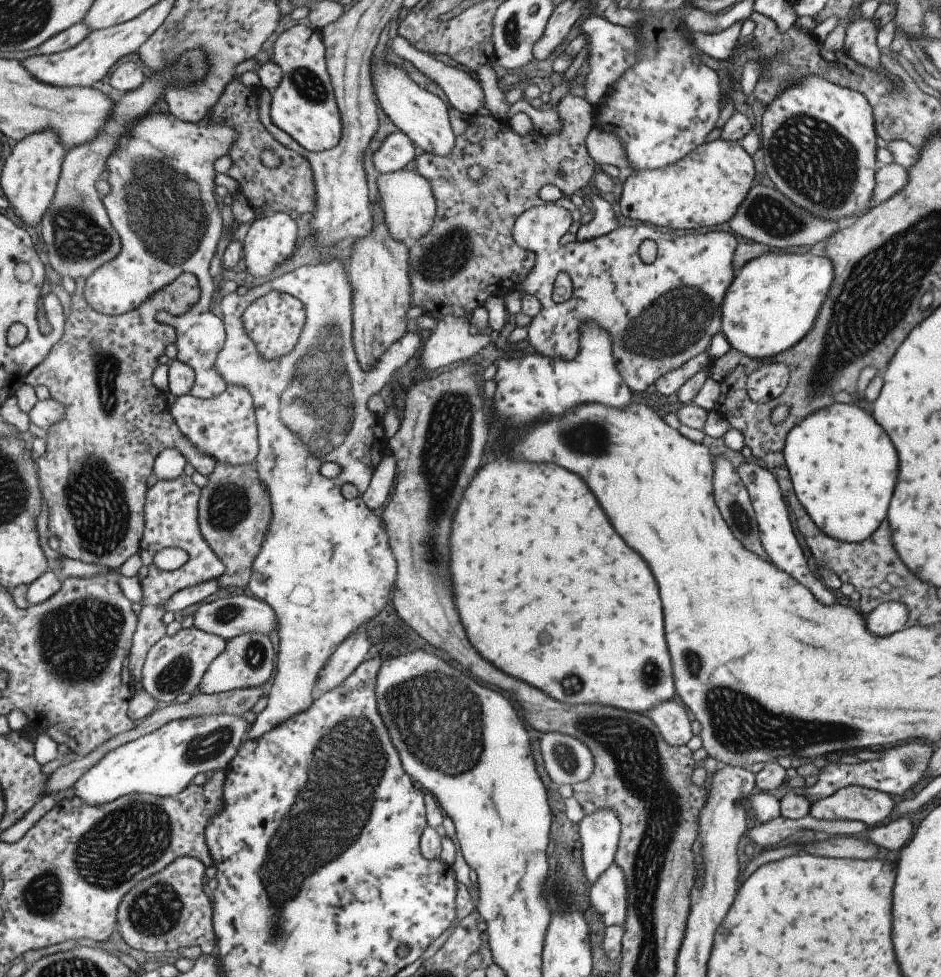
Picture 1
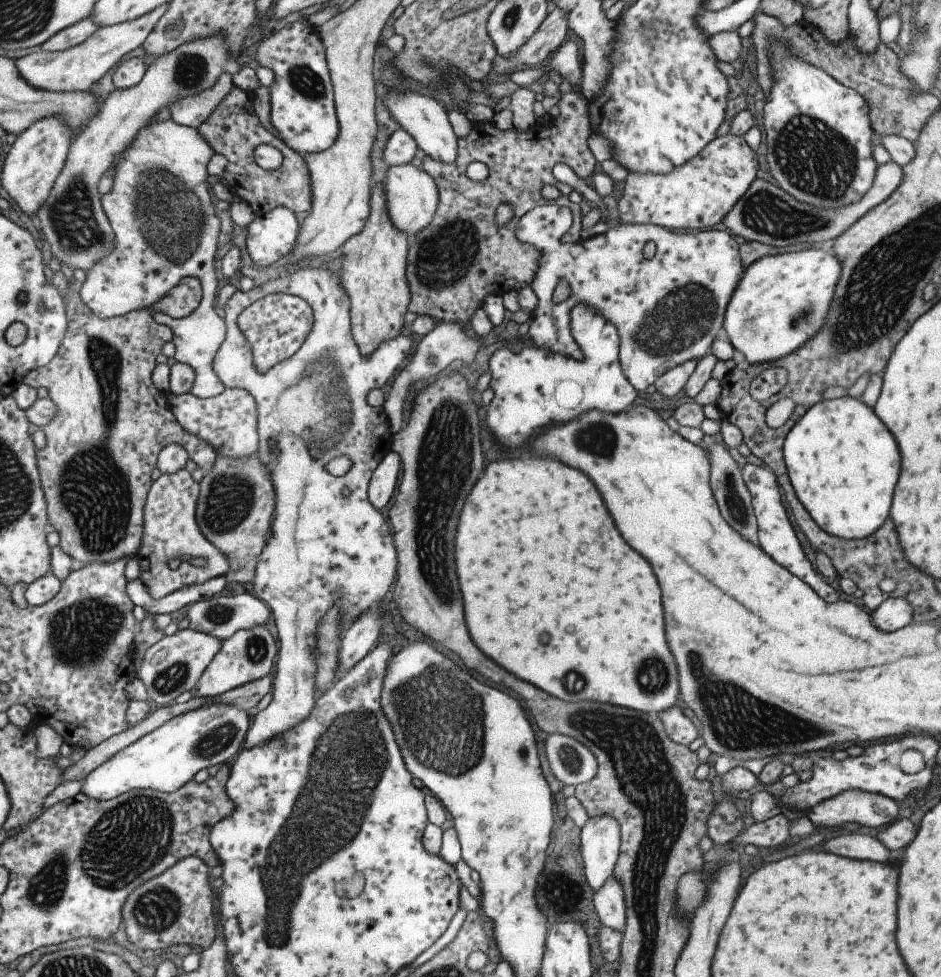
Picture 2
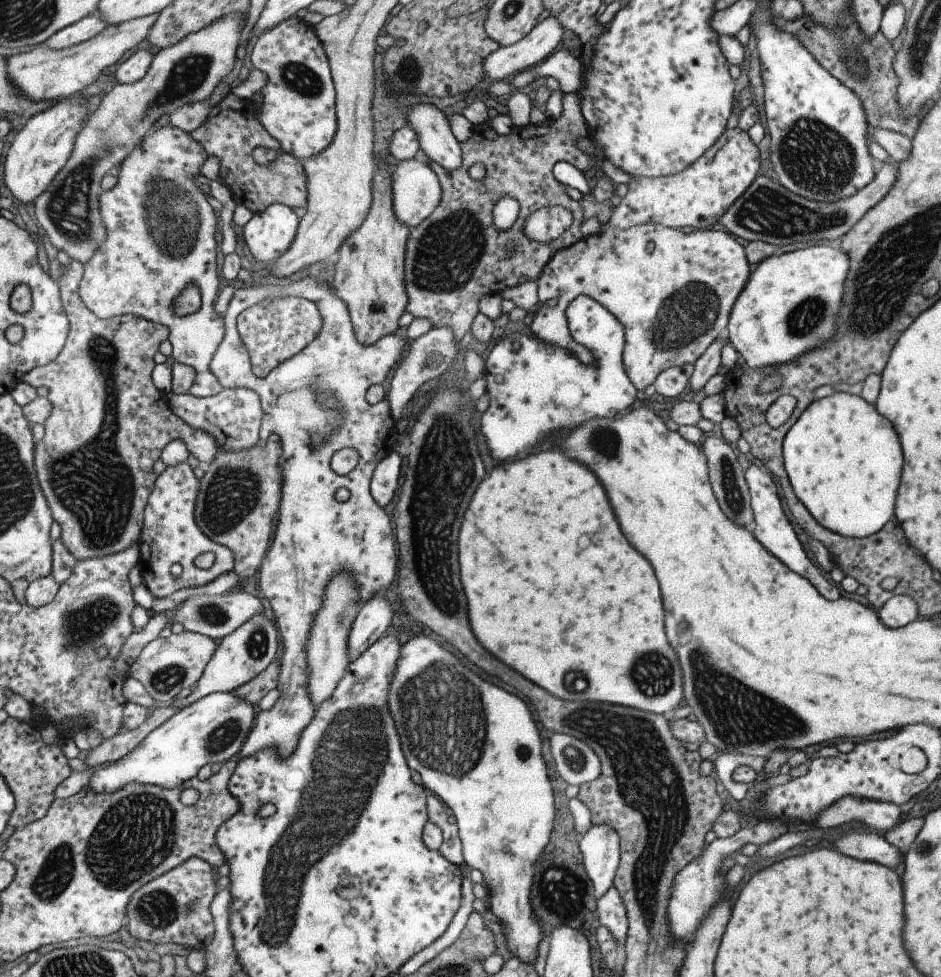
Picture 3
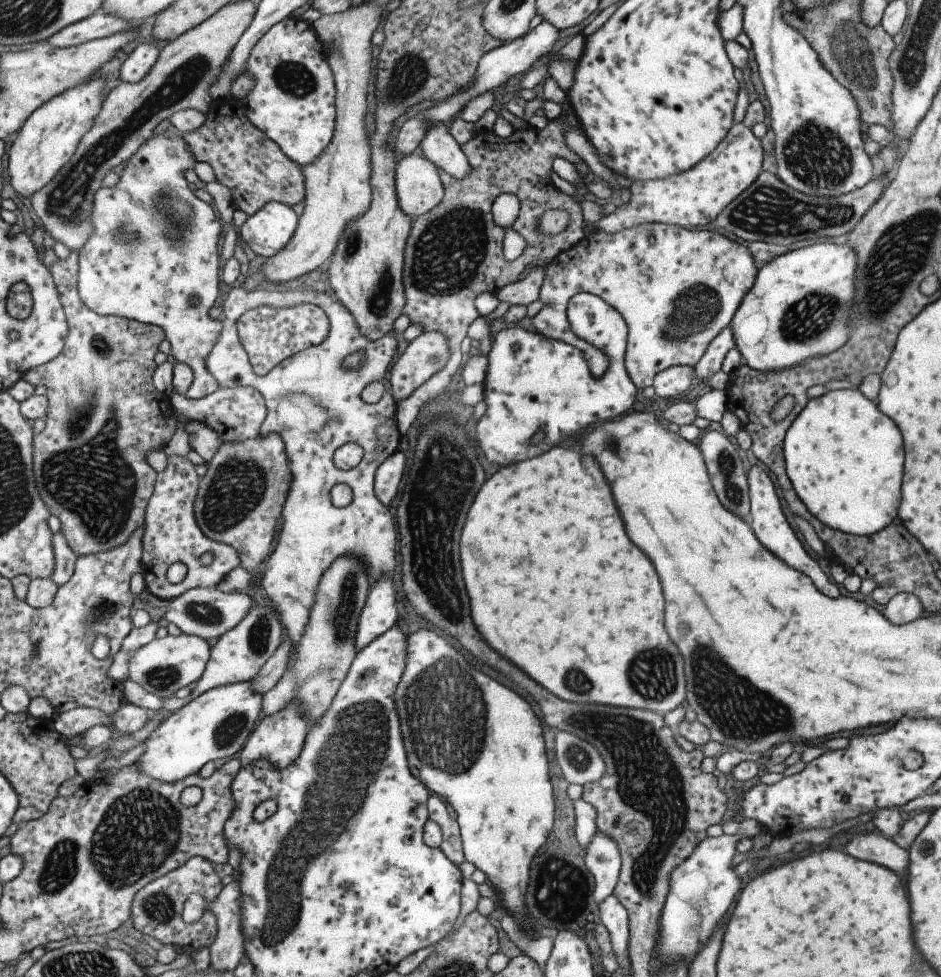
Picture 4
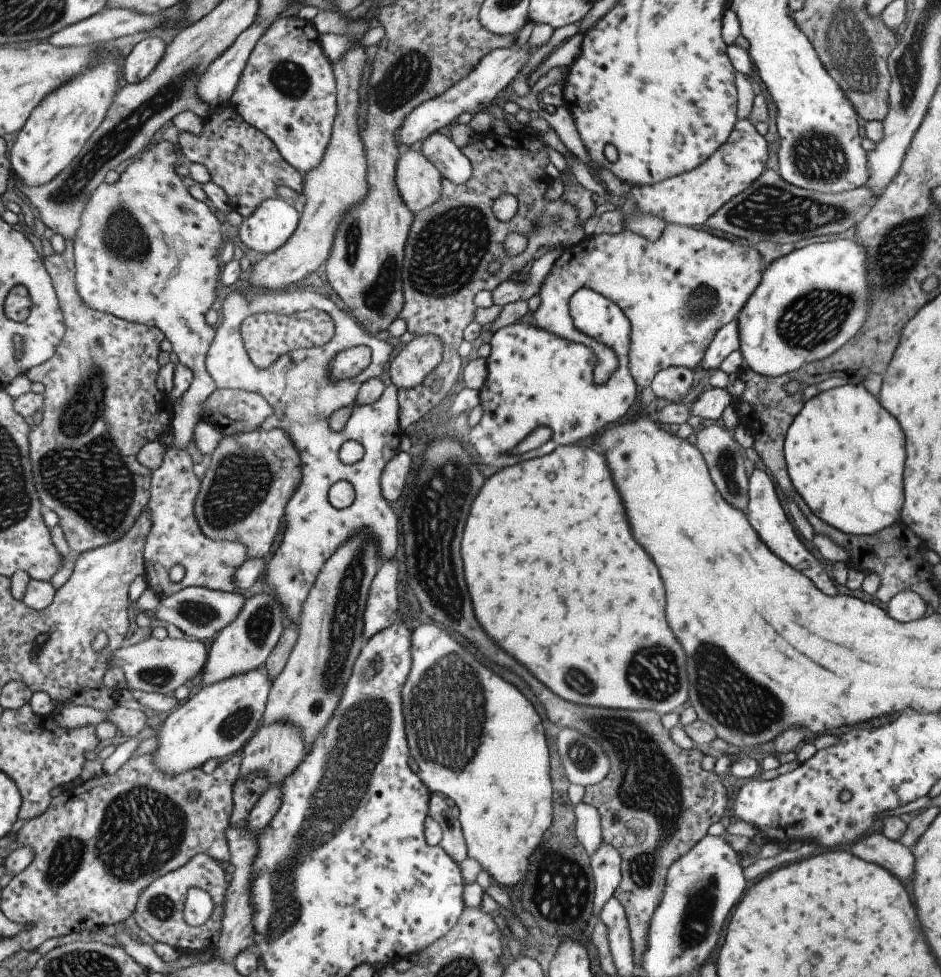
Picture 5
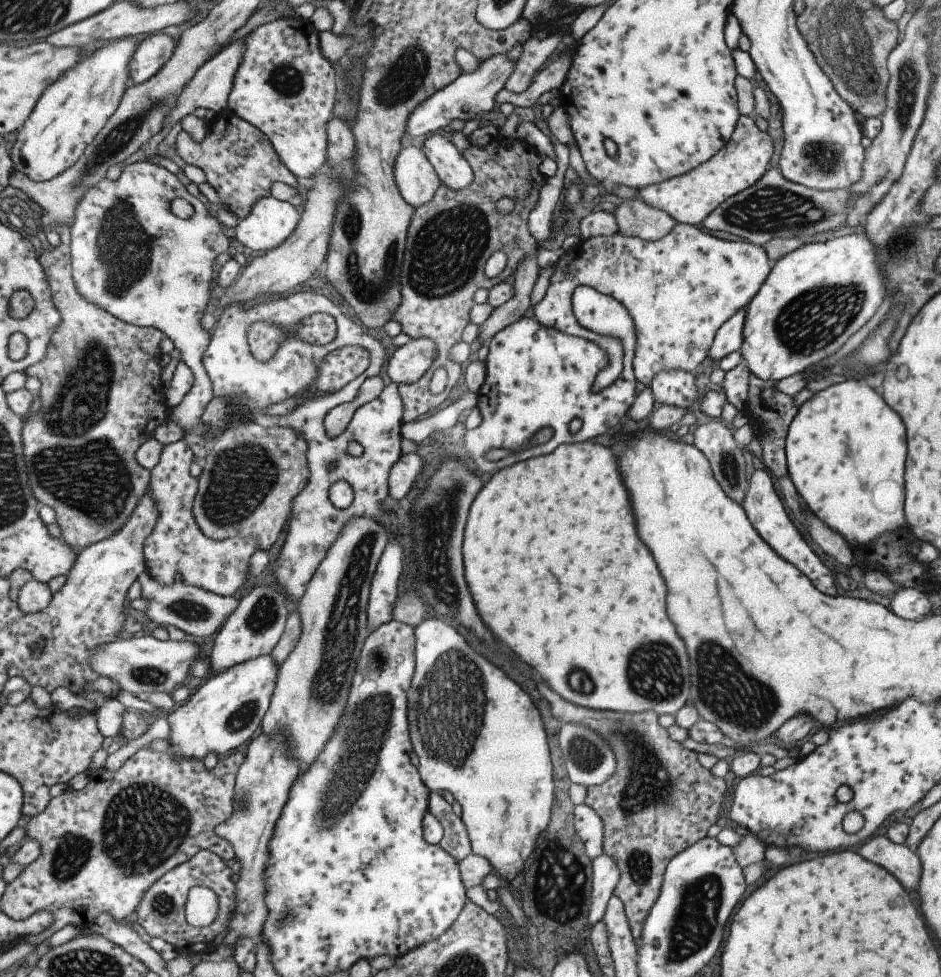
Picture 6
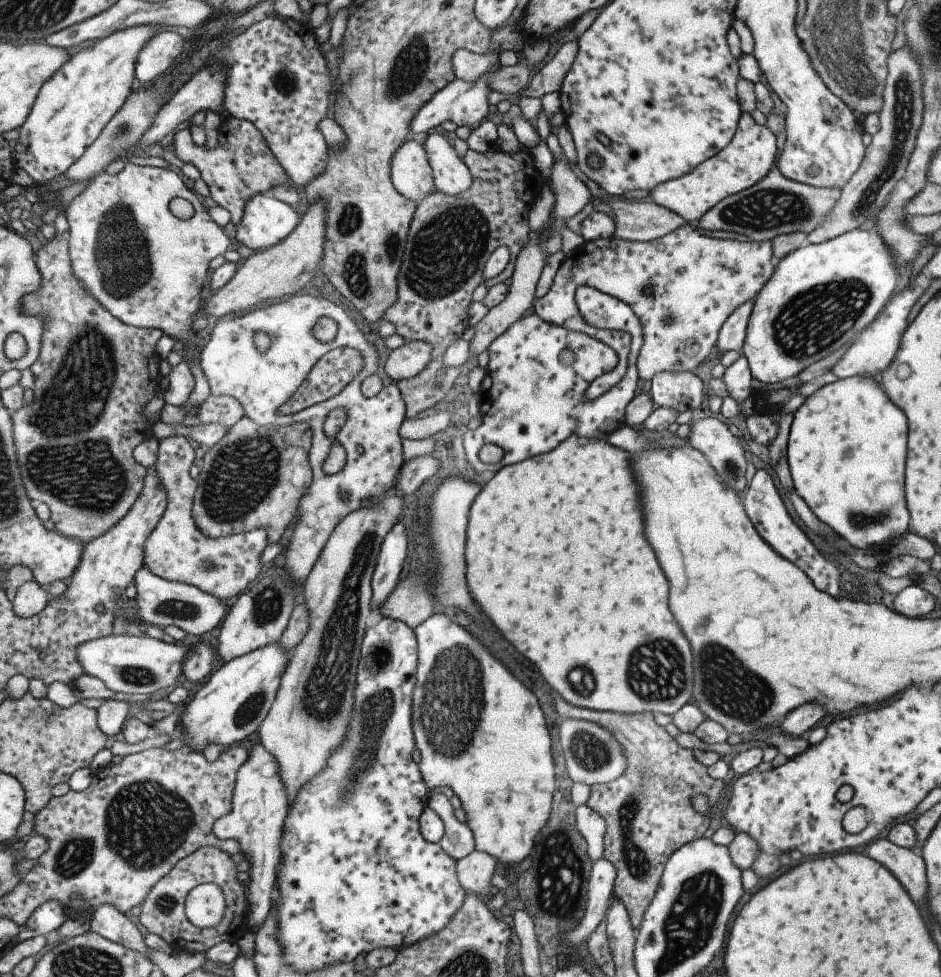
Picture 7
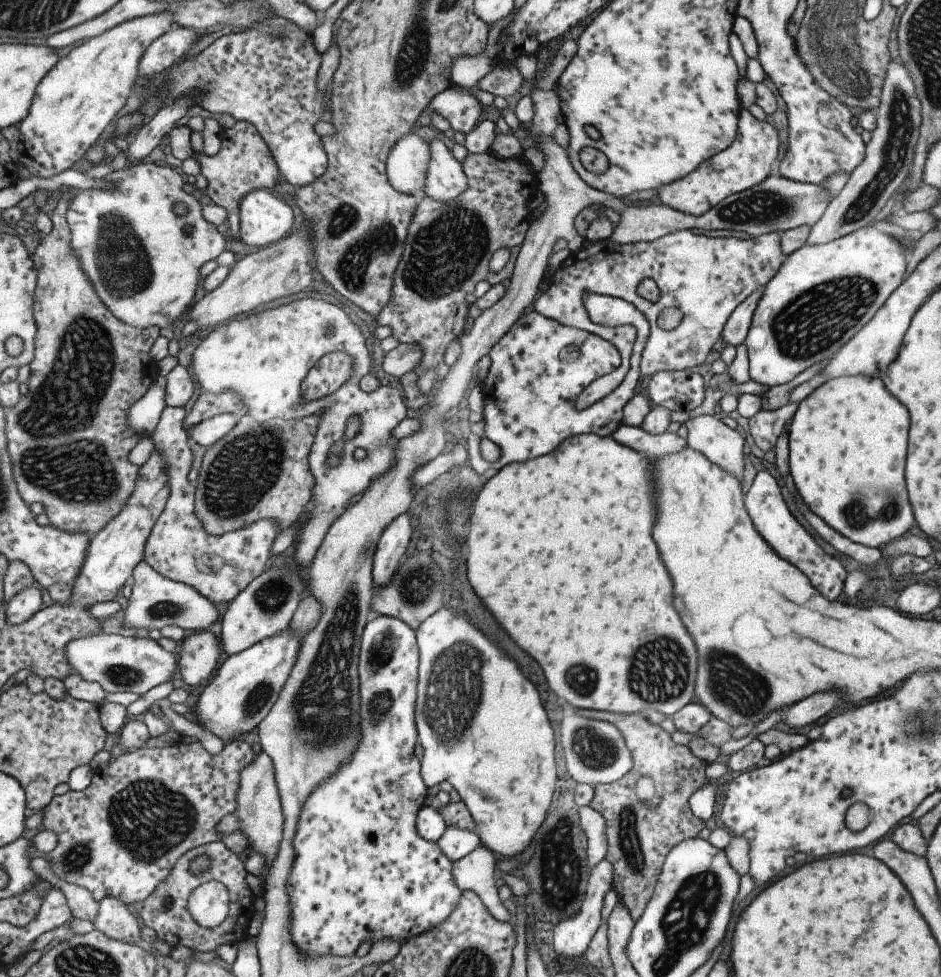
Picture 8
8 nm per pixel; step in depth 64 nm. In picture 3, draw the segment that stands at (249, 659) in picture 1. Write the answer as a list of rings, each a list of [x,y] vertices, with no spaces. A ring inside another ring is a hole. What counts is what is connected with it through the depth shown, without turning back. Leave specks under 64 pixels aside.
[[[265,613],[257,614],[233,630],[231,634],[221,638],[221,642],[216,645],[215,652],[205,665],[199,680],[190,689],[189,696],[181,700],[173,699],[169,704],[175,708],[182,708],[199,700],[199,698],[203,698],[203,696],[207,696],[207,694],[211,694],[211,692],[215,694],[215,692],[232,691],[255,678],[257,674],[261,674],[279,654],[280,641],[277,629],[273,624],[274,622],[271,622]]]

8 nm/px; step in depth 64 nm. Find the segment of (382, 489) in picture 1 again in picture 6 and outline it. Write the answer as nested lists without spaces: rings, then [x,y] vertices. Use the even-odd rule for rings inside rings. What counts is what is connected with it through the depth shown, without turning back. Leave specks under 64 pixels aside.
[[[414,453],[402,454],[391,466],[387,476],[387,494],[389,500],[400,500],[409,492],[409,487],[421,474],[423,462]]]

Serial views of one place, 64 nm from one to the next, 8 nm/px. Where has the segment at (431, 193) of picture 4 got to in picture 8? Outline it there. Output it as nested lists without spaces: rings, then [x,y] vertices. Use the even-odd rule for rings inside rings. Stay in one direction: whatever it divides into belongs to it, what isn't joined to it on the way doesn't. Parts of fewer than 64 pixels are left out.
[[[414,133],[401,136],[391,146],[385,160],[387,180],[391,188],[408,195],[416,190],[423,192],[428,158],[429,147],[424,139]]]

